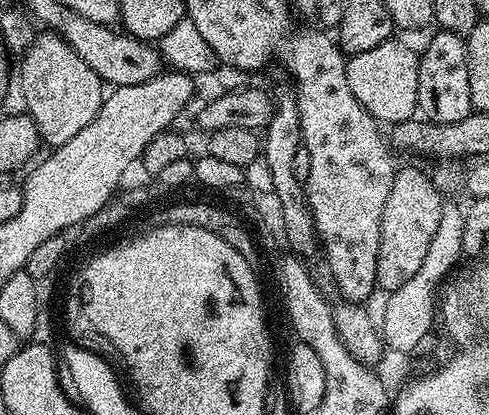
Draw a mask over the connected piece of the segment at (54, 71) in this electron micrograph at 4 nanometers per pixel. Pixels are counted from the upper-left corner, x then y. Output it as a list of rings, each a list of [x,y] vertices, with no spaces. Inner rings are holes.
[[[43,30],[40,33],[22,53],[23,65],[17,68],[17,80],[19,76],[19,88],[27,103],[25,112],[35,121],[40,141],[56,149],[97,118],[103,105],[105,82],[89,70],[85,58],[76,54],[56,32]]]

